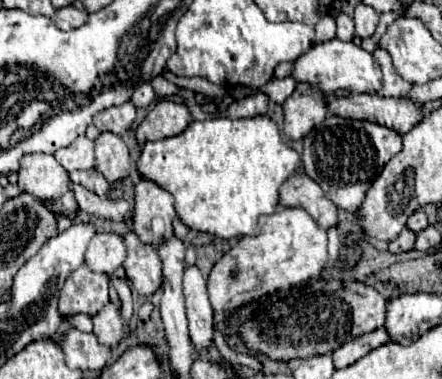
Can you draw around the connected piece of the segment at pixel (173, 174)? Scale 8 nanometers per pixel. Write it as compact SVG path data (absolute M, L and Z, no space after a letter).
M267 115L249 119L205 119L191 121L189 127L173 137L145 143L137 161L139 173L159 187L169 191L175 199L177 217L191 229L211 233L219 239L257 235L259 215L275 213L279 203L279 187L297 171L301 171L301 155L281 139L279 127Z

